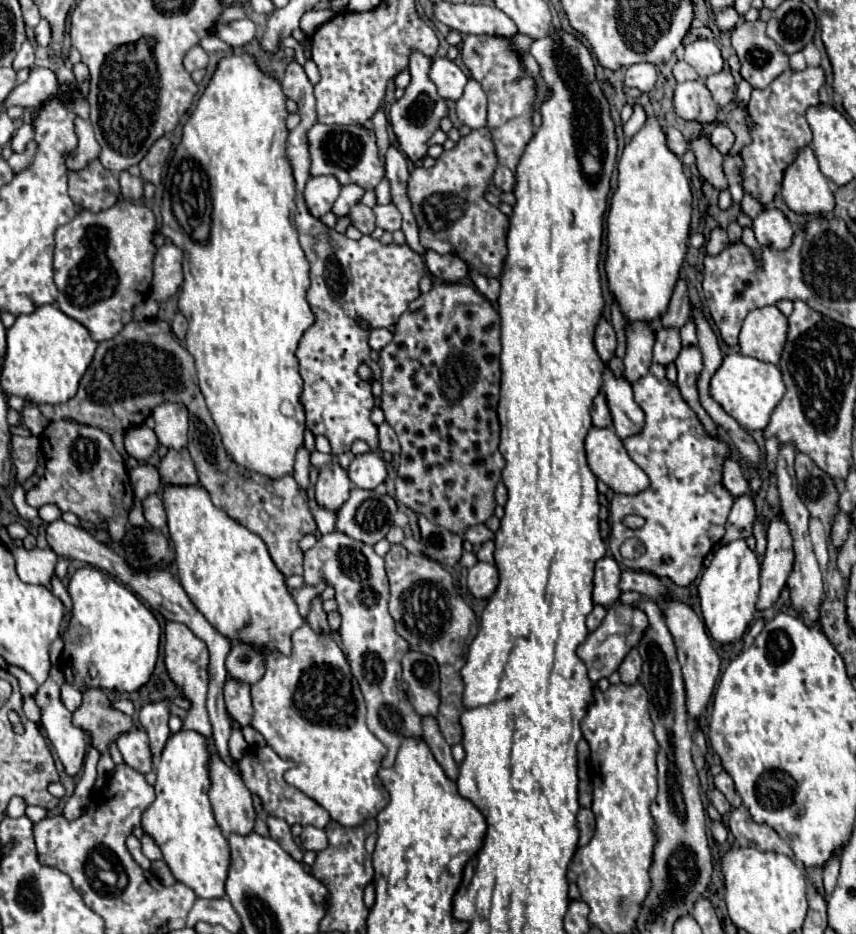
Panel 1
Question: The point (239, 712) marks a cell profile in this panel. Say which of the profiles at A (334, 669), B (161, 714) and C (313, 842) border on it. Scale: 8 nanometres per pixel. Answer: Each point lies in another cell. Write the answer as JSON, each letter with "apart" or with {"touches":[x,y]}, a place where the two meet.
{"A":{"touches":[252,704]},"B":"apart","C":"apart"}

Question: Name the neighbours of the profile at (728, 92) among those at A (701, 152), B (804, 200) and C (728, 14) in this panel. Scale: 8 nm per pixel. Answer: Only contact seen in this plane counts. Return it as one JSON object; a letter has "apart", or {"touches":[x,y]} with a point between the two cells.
{"A":"apart","B":"apart","C":"apart"}

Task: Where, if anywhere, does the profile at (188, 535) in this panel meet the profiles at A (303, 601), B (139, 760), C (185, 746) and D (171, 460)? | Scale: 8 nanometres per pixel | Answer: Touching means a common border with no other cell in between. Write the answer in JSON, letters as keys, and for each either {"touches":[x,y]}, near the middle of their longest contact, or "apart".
{"A":{"touches":[297,606]},"B":"apart","C":"apart","D":{"touches":[180,485]}}

